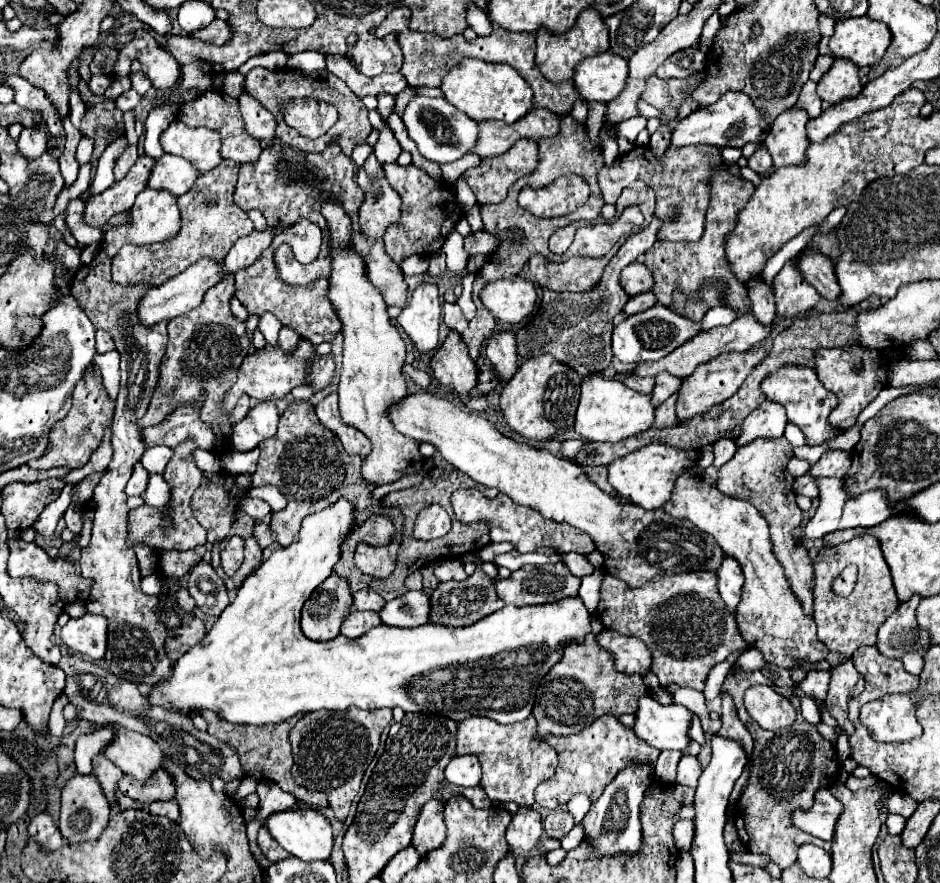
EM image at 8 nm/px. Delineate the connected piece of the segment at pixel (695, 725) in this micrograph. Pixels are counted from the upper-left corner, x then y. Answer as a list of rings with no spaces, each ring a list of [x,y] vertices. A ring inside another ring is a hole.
[[[696,714],[692,716],[692,726],[689,730],[690,738],[695,740],[700,744],[700,746],[704,746],[704,740],[706,740],[706,734],[704,734],[704,730],[700,728],[700,720]]]

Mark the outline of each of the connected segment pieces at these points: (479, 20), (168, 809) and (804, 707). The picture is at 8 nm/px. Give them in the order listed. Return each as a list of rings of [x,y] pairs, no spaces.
[[[470,6],[468,8],[468,26],[478,34],[478,36],[484,36],[486,30],[492,30],[492,24],[486,16],[484,10],[476,8],[476,6]]]
[[[168,800],[168,802],[152,802],[152,804],[150,804],[150,812],[156,814],[156,816],[166,816],[166,818],[170,818],[172,822],[176,822],[176,820],[180,818],[176,800]]]
[[[793,686],[793,693],[797,696],[797,694],[800,697],[801,700],[801,714],[803,718],[814,725],[817,725],[818,723],[821,722],[820,718],[820,712],[818,710],[818,707],[816,705],[816,702],[806,696],[804,692],[800,690],[797,686]]]

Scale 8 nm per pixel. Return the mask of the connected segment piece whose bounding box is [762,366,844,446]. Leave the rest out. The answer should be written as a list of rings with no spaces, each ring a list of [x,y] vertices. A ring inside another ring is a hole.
[[[786,366],[782,370],[776,370],[772,376],[768,376],[768,380],[764,380],[762,384],[762,392],[766,394],[768,400],[776,400],[780,402],[786,412],[788,412],[788,420],[794,422],[806,436],[806,444],[810,446],[820,446],[836,436],[840,436],[844,430],[830,426],[828,416],[830,412],[836,408],[838,398],[834,392],[826,390],[816,372],[810,368],[800,368],[800,366]]]

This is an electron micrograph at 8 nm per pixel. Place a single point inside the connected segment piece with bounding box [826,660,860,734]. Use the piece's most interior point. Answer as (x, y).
(844, 679)

